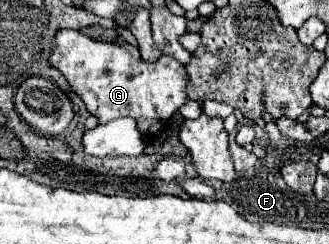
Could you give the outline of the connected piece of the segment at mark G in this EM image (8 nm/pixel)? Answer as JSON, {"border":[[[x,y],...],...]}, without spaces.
{"border":[[[58,30],[52,44],[52,54],[48,56],[48,64],[68,80],[70,88],[82,98],[86,110],[96,116],[98,122],[110,122],[120,116],[130,116],[136,120],[138,130],[148,138],[158,136],[166,122],[172,118],[172,114],[188,102],[186,68],[172,56],[160,56],[156,62],[144,62],[138,48],[132,44],[116,46],[108,42],[96,42],[76,30]]]}

